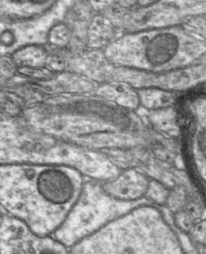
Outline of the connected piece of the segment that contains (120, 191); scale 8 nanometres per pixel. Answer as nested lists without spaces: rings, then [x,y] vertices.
[[[135,168],[123,170],[114,180],[102,183],[103,190],[120,200],[135,200],[147,191],[149,178]]]

